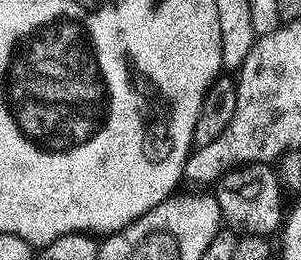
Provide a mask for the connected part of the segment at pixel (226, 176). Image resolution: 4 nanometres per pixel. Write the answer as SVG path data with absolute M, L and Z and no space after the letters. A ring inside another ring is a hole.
M245 163L223 172L214 184L213 194L223 214L223 223L230 230L245 235L271 237L280 230L285 219L284 196L281 194L279 177L274 166L265 163Z

